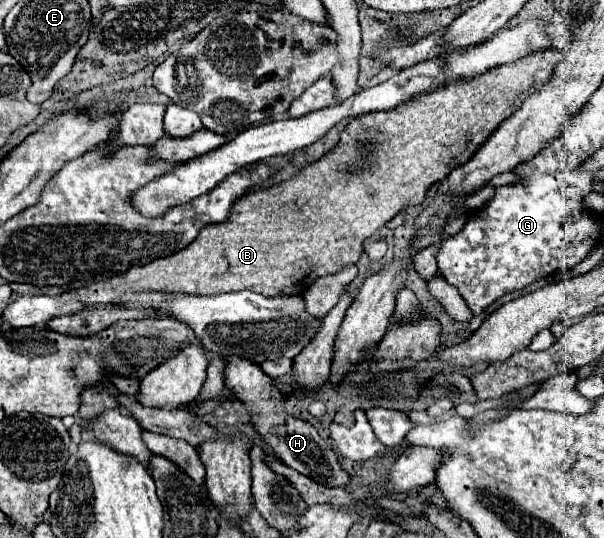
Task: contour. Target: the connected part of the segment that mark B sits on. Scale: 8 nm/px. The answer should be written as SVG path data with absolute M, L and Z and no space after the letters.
M548 48L548 50L536 50L536 52L530 52L528 56L524 58L518 58L514 62L508 62L508 64L502 64L502 66L496 66L494 70L488 70L486 74L478 74L470 80L456 80L456 82L450 82L450 86L442 86L438 90L432 90L432 92L426 92L426 94L420 94L416 98L410 98L408 102L396 106L394 110L380 110L380 112L370 112L370 114L362 114L362 116L356 116L348 126L346 130L342 132L342 138L338 142L338 146L334 150L330 150L324 158L320 158L318 162L314 164L308 164L302 172L298 172L292 180L286 180L278 186L272 186L268 190L256 190L256 192L246 192L244 196L240 196L234 204L232 204L232 210L230 210L230 216L222 222L222 224L208 224L204 230L200 230L198 238L186 246L186 250L180 250L180 252L174 252L166 258L158 258L146 266L132 266L128 272L124 274L118 274L118 276L112 276L112 278L106 278L106 280L100 280L100 282L94 282L90 286L84 286L84 288L78 288L78 290L72 290L72 292L64 292L60 296L62 302L70 302L70 300L76 300L80 304L84 304L84 308L78 312L78 314L70 314L70 316L58 316L58 318L52 318L50 322L46 322L46 328L48 330L54 330L54 332L60 332L60 334L70 334L70 336L92 336L92 334L98 334L102 330L106 330L108 326L112 326L114 322L118 320L134 320L134 318L158 318L162 314L156 314L154 310L150 308L130 308L128 306L128 300L126 300L126 294L132 292L132 294L140 294L140 292L164 292L164 294L194 294L194 296L214 296L214 294L222 294L222 292L240 292L240 290L250 290L250 292L258 292L258 294L264 294L264 296L292 296L292 294L304 294L306 288L320 276L326 276L326 274L334 274L338 272L342 266L346 264L356 264L360 260L360 254L362 254L362 242L366 238L370 238L378 228L382 228L388 220L392 220L400 210L408 208L408 206L416 206L416 204L422 204L428 188L432 184L438 184L442 182L454 168L466 164L474 152L488 140L488 136L500 126L500 122L504 122L508 116L514 114L516 110L516 104L518 104L518 94L520 92L526 92L528 88L534 88L536 84L546 84L550 78L554 75L554 68L557 64L563 61L564 55L561 51L554 48Z

